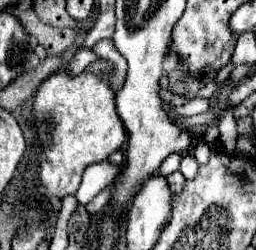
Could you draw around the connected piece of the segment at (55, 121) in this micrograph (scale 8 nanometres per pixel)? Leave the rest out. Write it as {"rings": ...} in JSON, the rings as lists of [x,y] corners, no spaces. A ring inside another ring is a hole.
{"rings":[[[96,61],[84,73],[68,77],[64,71],[50,75],[34,95],[34,119],[38,133],[48,133],[40,139],[40,189],[46,203],[74,195],[82,173],[88,165],[108,159],[110,153],[118,151],[126,141],[124,125],[114,109],[114,91],[110,89],[108,77],[112,73],[112,63]],[[106,67],[106,73],[102,71]]]}

